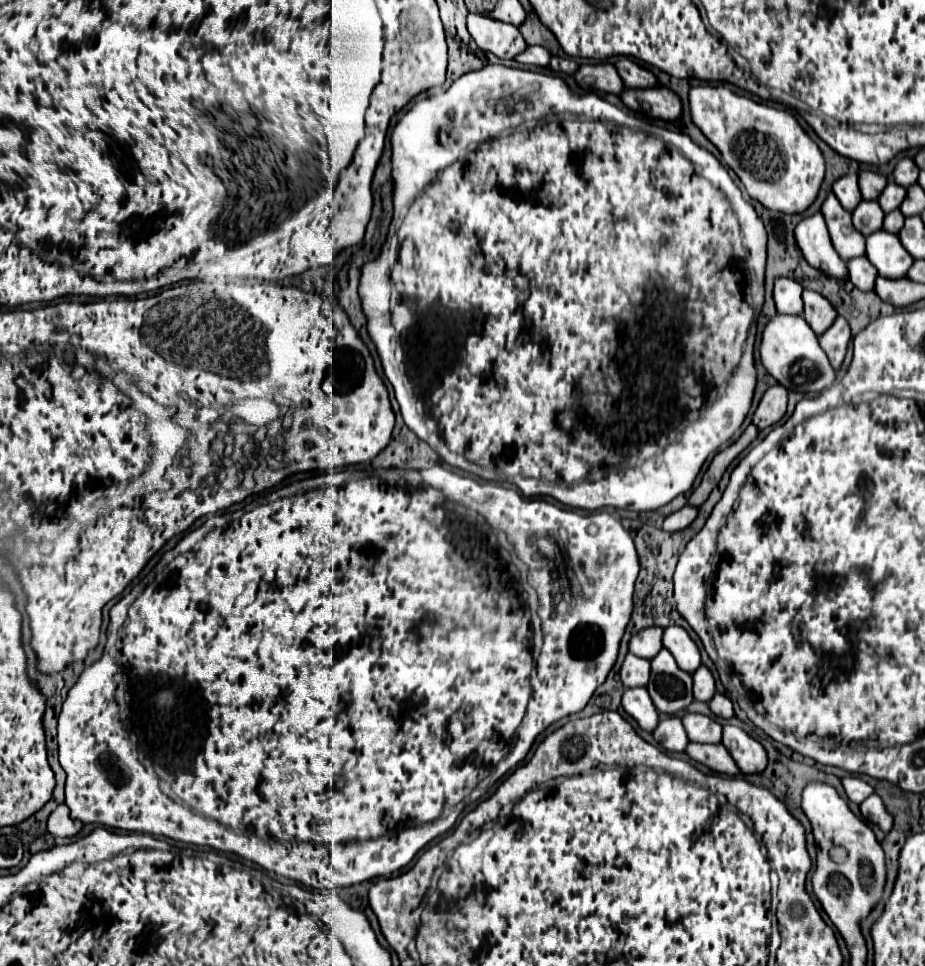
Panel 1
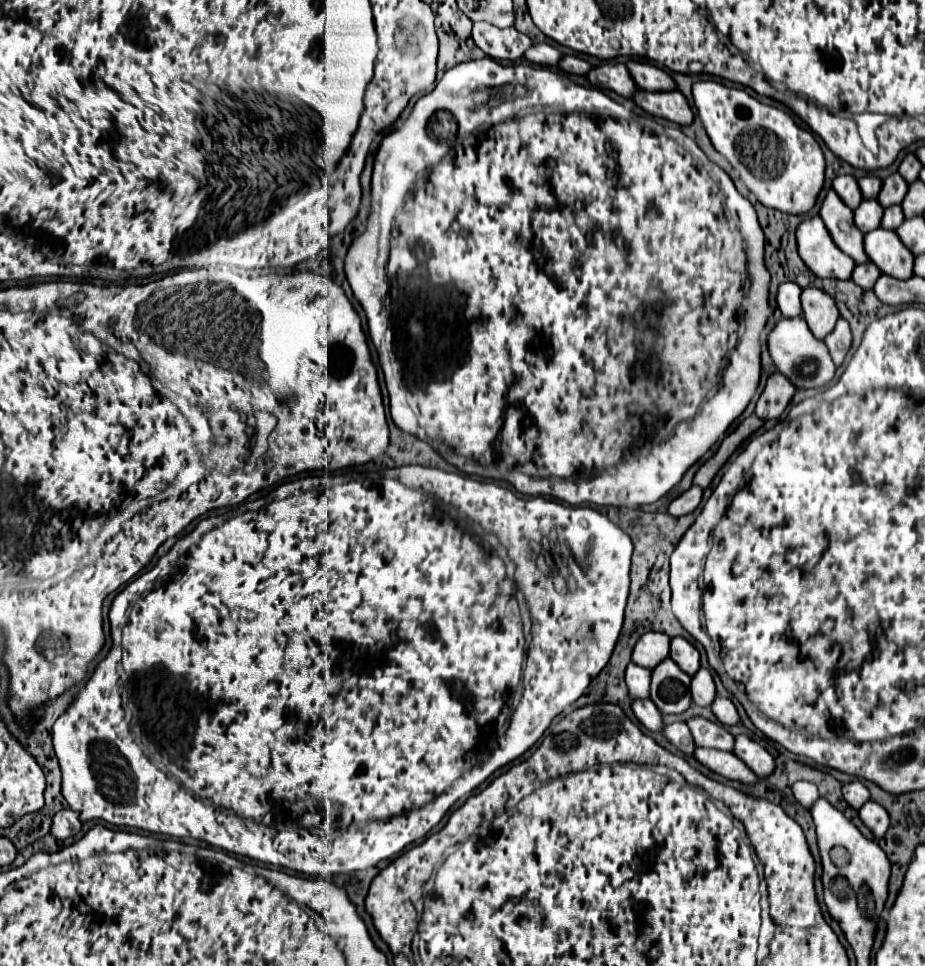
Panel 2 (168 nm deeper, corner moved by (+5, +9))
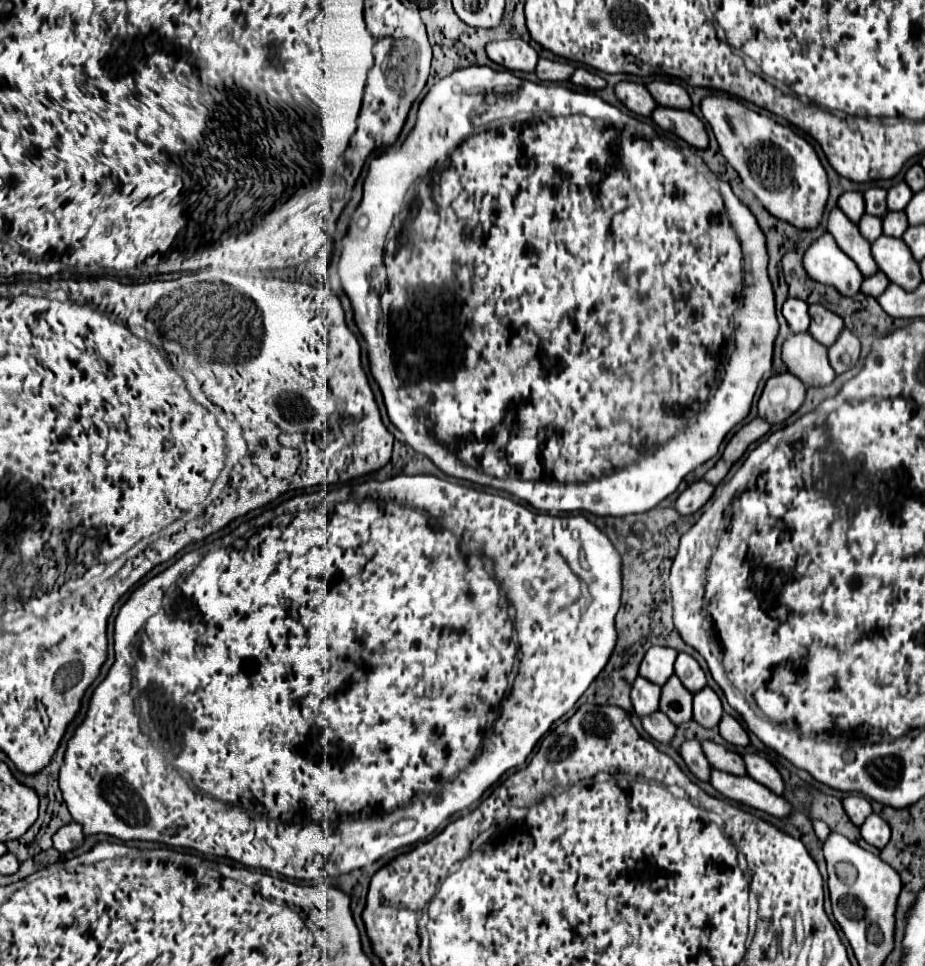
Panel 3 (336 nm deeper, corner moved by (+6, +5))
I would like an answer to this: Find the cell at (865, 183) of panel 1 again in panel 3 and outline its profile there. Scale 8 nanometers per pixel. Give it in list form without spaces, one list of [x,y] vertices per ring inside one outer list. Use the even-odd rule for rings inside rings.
[[[871,187],[871,189],[867,189],[867,191],[863,193],[863,197],[865,197],[865,213],[877,215],[877,217],[885,215],[885,213],[887,213],[885,195],[887,195],[887,191],[881,189],[881,187]]]

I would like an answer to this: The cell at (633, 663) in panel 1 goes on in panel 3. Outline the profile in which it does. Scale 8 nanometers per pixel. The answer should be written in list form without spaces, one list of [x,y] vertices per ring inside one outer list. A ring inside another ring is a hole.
[[[637,677],[631,689],[631,703],[633,709],[639,717],[649,715],[653,711],[659,709],[659,695],[661,695],[661,687],[653,685],[651,681],[645,681],[643,677]]]

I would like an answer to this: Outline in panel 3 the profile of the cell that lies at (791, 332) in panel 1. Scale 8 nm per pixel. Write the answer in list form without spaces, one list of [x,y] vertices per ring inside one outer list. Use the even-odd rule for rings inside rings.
[[[807,331],[791,333],[783,341],[781,361],[805,387],[829,385],[835,379],[835,371],[827,361],[827,347],[817,343]]]

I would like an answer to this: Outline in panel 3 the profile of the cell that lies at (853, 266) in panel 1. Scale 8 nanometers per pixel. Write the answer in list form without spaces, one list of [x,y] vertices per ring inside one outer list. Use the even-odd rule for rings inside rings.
[[[877,271],[875,275],[871,275],[871,277],[865,277],[865,279],[863,279],[863,283],[861,283],[861,293],[871,295],[871,297],[879,297],[879,295],[885,291],[885,287],[887,287],[887,285],[889,285],[887,275],[885,275],[885,273],[881,273],[881,271]]]

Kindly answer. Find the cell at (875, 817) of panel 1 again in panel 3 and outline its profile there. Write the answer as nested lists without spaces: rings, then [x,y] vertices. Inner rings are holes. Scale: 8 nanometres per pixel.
[[[871,813],[865,823],[861,825],[861,837],[869,843],[875,845],[877,849],[883,849],[891,837],[891,829],[887,821],[883,821],[877,813]]]

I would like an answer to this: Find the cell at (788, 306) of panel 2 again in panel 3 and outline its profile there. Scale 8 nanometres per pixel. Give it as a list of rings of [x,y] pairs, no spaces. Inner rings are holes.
[[[789,297],[783,305],[783,317],[787,319],[789,327],[795,333],[807,331],[809,329],[809,313],[807,313],[807,303],[801,299],[793,299]]]

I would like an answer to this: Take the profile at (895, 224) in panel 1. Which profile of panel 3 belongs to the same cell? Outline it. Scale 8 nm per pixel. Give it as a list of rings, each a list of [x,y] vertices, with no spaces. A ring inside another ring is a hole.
[[[889,211],[883,217],[883,233],[889,237],[901,237],[907,227],[909,227],[909,223],[907,223],[907,215],[903,211]]]

